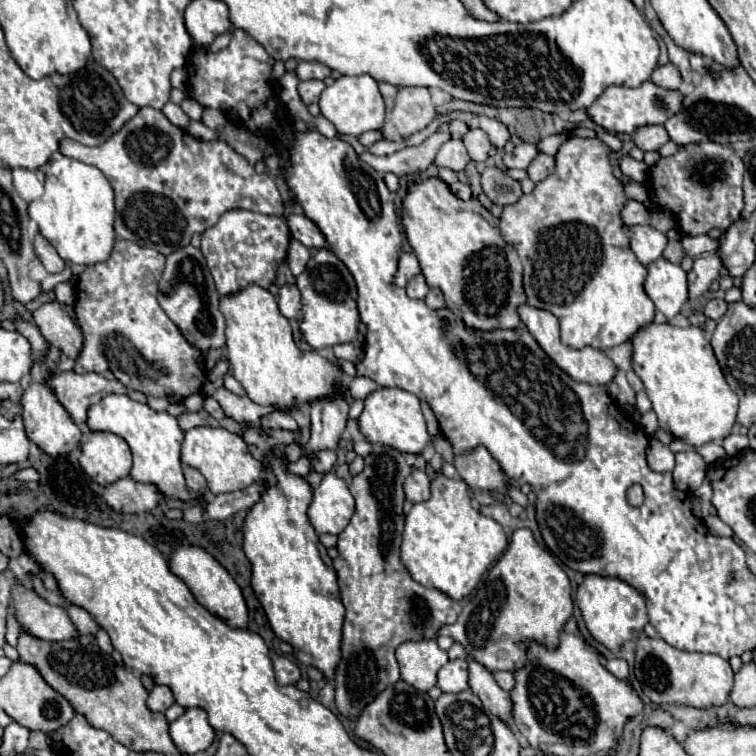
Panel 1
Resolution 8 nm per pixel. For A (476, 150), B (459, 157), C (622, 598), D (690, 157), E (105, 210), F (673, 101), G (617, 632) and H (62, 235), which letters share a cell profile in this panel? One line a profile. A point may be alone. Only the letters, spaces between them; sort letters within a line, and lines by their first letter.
A
B
C G
D
E H
F

